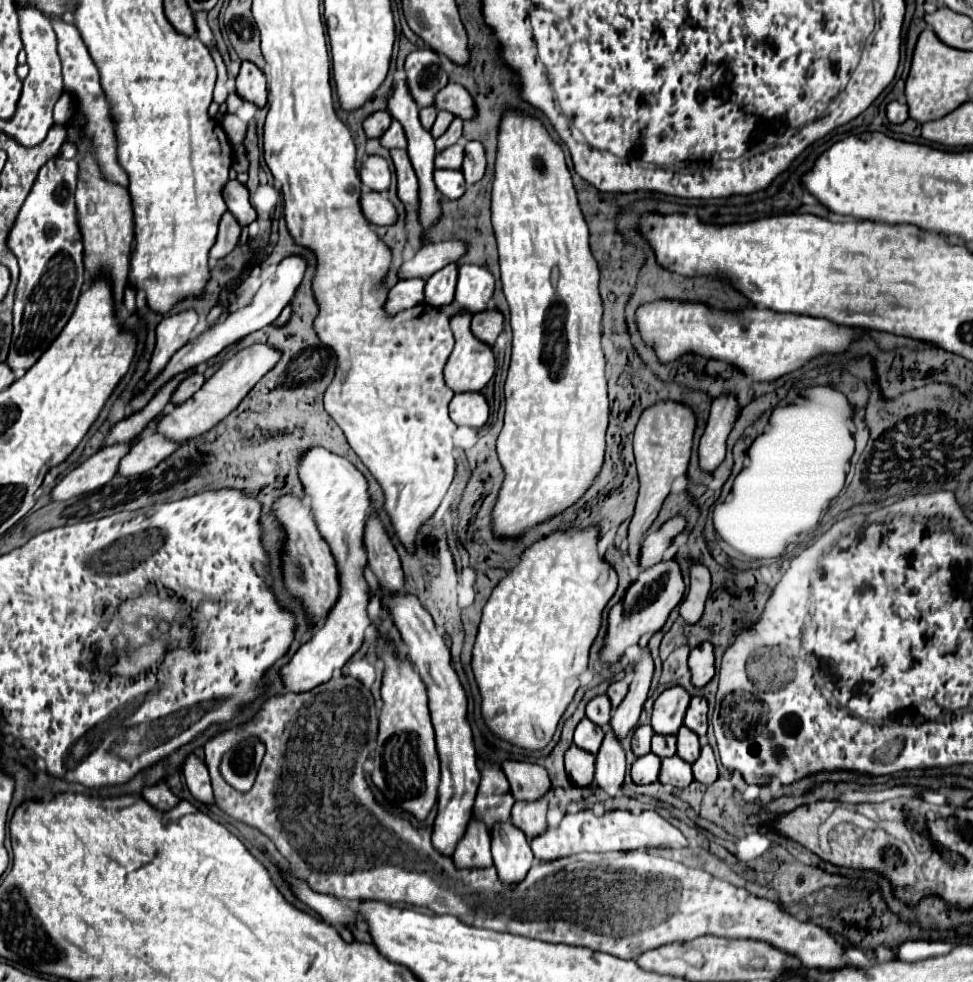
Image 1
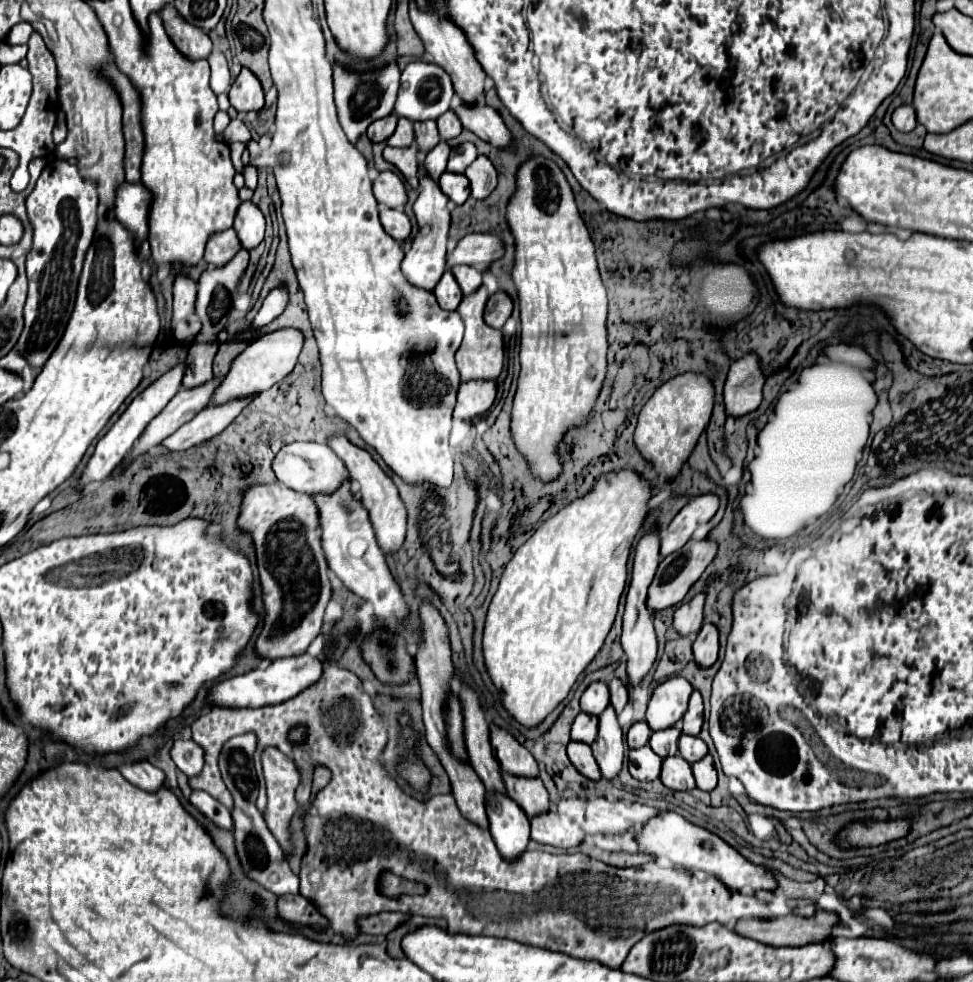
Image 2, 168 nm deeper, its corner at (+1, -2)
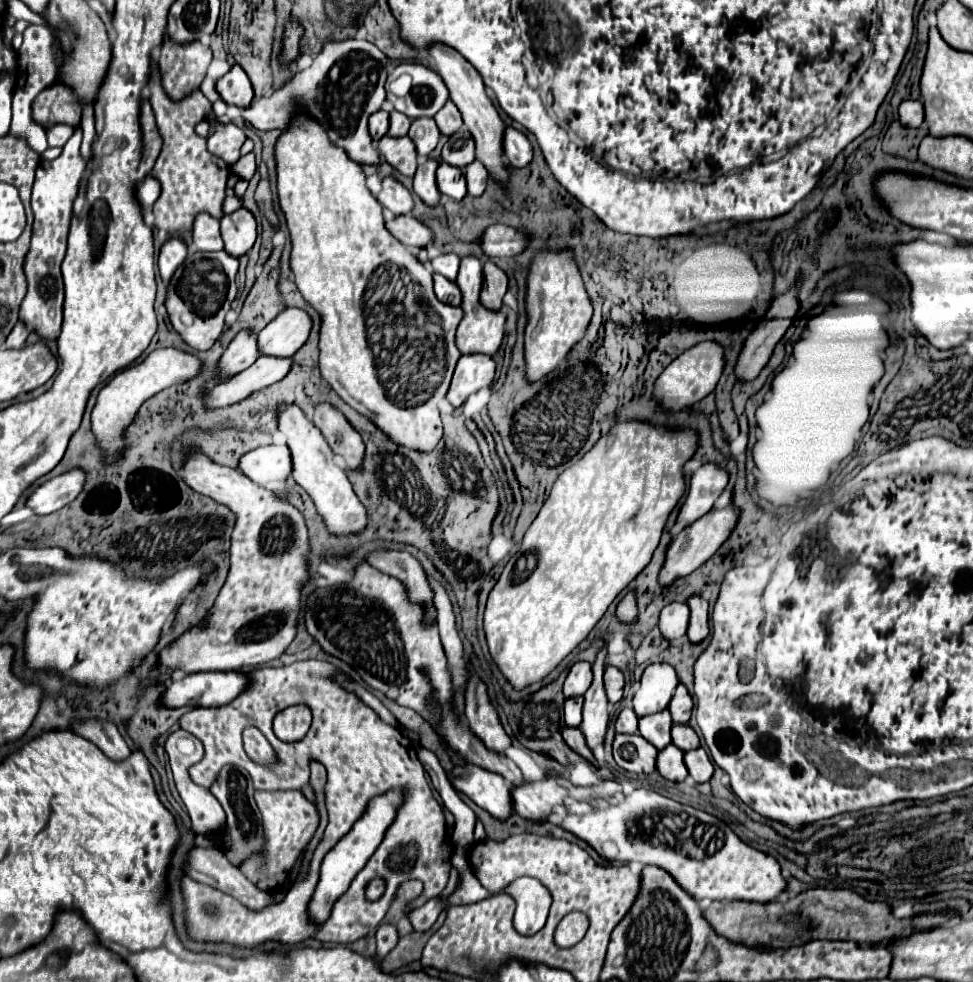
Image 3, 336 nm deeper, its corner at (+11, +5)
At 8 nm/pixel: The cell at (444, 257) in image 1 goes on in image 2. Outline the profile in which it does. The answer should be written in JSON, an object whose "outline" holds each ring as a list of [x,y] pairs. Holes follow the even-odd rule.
{"outline":[[[490,233],[466,235],[452,253],[448,253],[448,267],[466,263],[478,269],[486,269],[494,261],[504,257],[504,241]]]}

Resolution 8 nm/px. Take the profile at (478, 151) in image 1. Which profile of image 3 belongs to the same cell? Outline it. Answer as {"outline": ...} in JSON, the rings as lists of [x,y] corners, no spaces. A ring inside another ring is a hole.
{"outline":[[[474,160],[472,164],[468,164],[464,168],[464,176],[466,176],[466,182],[468,182],[468,196],[480,196],[486,188],[486,182],[488,182],[490,174],[488,174],[484,164]]]}

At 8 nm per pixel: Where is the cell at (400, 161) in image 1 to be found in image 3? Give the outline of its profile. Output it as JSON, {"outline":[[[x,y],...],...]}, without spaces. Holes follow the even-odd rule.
{"outline":[[[384,136],[380,140],[380,156],[400,174],[404,176],[414,176],[416,166],[418,166],[418,154],[416,148],[412,144],[412,140],[408,140],[408,136],[404,138],[390,138]]]}

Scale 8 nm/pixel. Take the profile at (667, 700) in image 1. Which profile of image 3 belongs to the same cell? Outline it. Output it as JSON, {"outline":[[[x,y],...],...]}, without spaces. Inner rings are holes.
{"outline":[[[650,664],[640,680],[640,688],[634,694],[634,712],[638,718],[662,712],[678,686],[676,670],[670,664]]]}

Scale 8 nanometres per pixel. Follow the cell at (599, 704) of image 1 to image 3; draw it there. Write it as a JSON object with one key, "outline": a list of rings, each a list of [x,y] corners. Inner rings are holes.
{"outline":[[[576,662],[564,682],[564,696],[584,696],[592,684],[592,666],[588,662]]]}

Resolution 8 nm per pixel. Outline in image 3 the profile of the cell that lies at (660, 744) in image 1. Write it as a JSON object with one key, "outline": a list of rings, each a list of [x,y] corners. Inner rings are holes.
{"outline":[[[668,710],[644,716],[640,720],[640,734],[650,744],[656,744],[658,750],[662,750],[670,744],[670,728],[672,728],[672,718],[670,718]]]}

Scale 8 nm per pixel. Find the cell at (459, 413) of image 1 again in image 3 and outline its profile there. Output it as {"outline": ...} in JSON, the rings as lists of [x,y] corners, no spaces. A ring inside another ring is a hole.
{"outline":[[[466,354],[458,360],[448,390],[448,402],[458,408],[466,398],[494,382],[494,360],[486,354]]]}

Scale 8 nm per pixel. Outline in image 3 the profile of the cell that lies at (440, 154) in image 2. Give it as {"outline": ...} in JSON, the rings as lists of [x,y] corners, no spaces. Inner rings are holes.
{"outline":[[[426,158],[424,162],[418,164],[418,170],[414,174],[414,192],[430,206],[436,206],[440,200],[440,192],[436,188],[436,168],[438,160]]]}

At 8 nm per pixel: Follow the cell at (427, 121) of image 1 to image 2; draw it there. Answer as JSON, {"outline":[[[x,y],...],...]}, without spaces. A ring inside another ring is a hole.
{"outline":[[[426,121],[426,123],[414,123],[414,133],[416,133],[416,145],[422,155],[432,151],[440,143],[440,135],[436,129],[436,121]]]}

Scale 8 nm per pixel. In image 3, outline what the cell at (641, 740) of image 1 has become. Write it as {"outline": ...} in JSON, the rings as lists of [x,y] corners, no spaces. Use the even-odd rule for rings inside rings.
{"outline":[[[622,708],[618,720],[616,720],[616,732],[618,734],[636,734],[638,732],[638,718],[632,708]]]}

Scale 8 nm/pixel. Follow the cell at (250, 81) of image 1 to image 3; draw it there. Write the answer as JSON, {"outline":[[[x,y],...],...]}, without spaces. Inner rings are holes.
{"outline":[[[234,64],[232,70],[216,82],[216,90],[226,104],[234,104],[240,108],[246,108],[254,98],[252,84],[238,64]]]}

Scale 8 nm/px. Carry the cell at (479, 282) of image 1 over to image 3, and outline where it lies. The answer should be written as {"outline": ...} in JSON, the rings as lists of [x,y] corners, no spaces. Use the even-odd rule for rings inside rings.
{"outline":[[[440,254],[432,260],[432,268],[434,272],[442,274],[448,280],[456,280],[458,276],[458,268],[460,268],[460,258],[456,254]]]}

